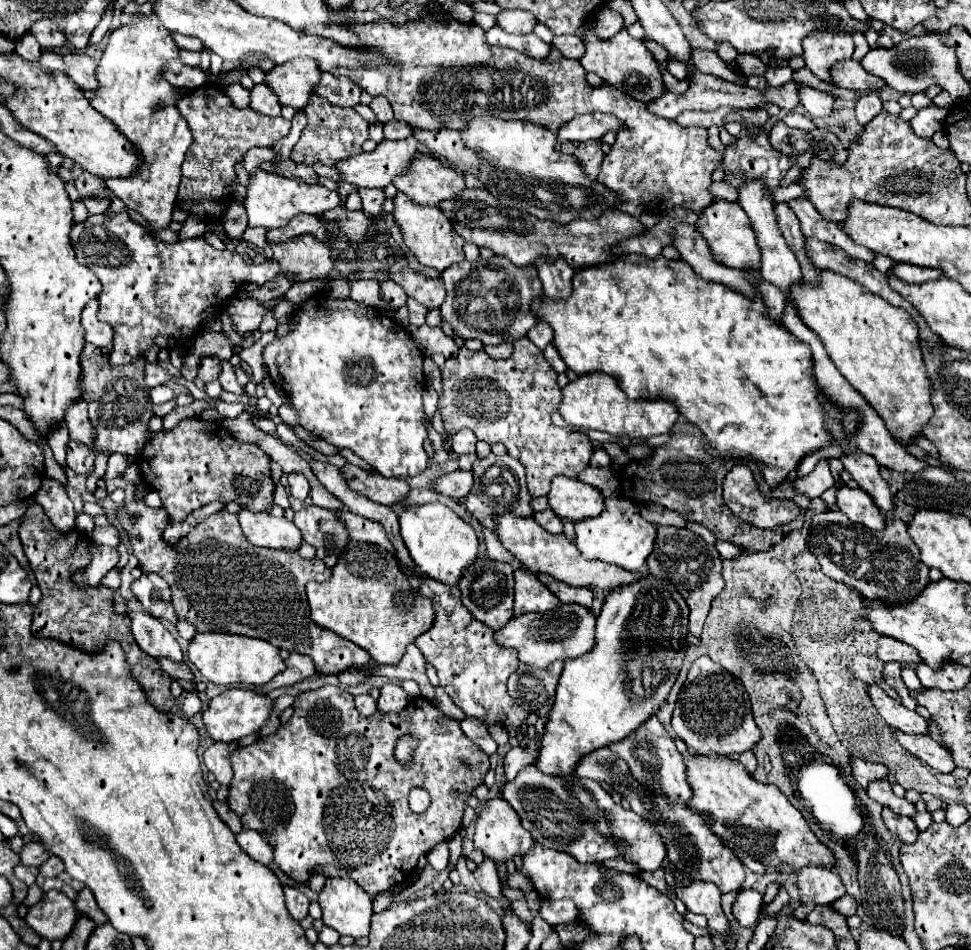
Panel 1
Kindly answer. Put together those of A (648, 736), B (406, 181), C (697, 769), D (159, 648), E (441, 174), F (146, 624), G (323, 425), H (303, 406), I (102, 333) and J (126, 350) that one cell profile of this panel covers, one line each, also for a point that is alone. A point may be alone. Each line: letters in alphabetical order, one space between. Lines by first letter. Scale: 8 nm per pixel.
A
B E
C
D F
G H
I
J

